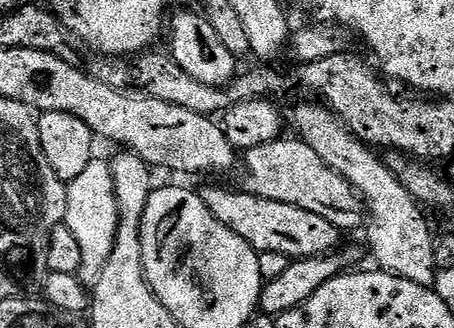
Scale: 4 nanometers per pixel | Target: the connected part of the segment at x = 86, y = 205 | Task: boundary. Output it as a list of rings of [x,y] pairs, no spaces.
[[[100,157],[93,158],[90,165],[72,183],[67,184],[68,200],[63,226],[74,233],[78,241],[78,249],[82,252],[82,261],[78,278],[85,285],[94,285],[110,257],[114,253],[114,241],[118,233],[120,218],[118,217],[118,201],[114,189],[112,168],[107,162],[103,163]]]

